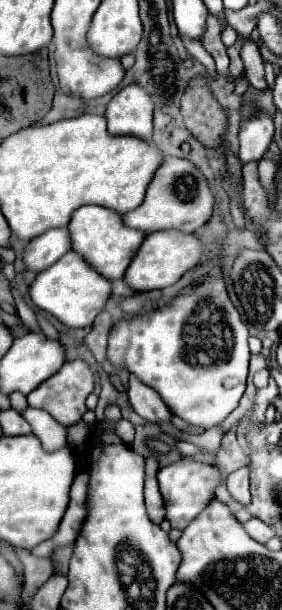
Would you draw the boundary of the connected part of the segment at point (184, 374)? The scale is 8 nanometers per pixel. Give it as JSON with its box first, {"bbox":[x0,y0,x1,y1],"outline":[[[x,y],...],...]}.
{"bbox":[108,261,250,431],"outline":[[[214,261],[202,267],[206,267],[206,279],[196,287],[194,293],[174,297],[170,305],[156,309],[134,321],[118,323],[110,333],[108,359],[116,369],[126,369],[134,373],[138,379],[144,379],[148,387],[160,393],[168,409],[180,419],[184,419],[190,427],[206,431],[220,425],[238,407],[238,401],[244,395],[248,359],[250,359],[250,349],[248,349],[250,333],[226,293],[226,285],[222,277],[212,279],[214,275],[220,273],[222,267],[214,265]]]}

